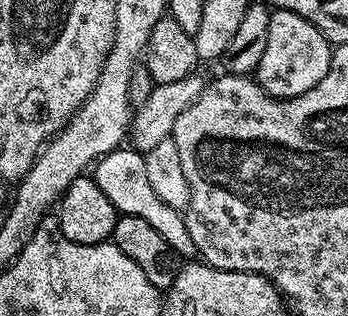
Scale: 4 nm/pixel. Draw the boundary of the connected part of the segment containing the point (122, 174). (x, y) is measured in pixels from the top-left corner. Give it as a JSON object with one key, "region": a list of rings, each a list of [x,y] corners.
{"region":[[[119,147],[100,158],[93,166],[92,176],[100,191],[108,195],[108,201],[112,203],[112,207],[118,209],[119,214],[144,219],[144,223],[148,223],[156,230],[168,242],[168,247],[172,247],[172,251],[178,253],[179,258],[197,258],[196,243],[192,243],[192,235],[188,235],[185,216],[179,210],[168,207],[168,203],[164,203],[164,199],[156,195],[156,190],[148,180],[145,162],[145,156],[135,148]]]}

